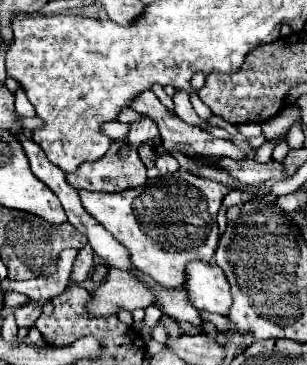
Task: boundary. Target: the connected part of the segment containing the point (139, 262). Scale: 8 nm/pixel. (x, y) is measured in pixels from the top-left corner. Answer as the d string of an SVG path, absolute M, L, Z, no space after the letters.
M176 171L172 175L166 177L156 177L156 179L148 179L144 185L136 187L136 189L126 189L120 193L92 193L92 191L84 191L80 189L80 201L84 205L84 209L102 225L106 227L116 241L120 241L128 253L130 253L130 261L136 269L140 269L144 275L156 279L158 283L166 285L166 287L178 287L184 283L184 267L188 261L192 259L202 259L202 261L212 261L214 251L218 247L218 223L216 223L216 215L222 203L222 197L228 191L237 190L232 185L224 185L224 183L216 183L210 179L202 179L202 177L194 177L186 171Z

